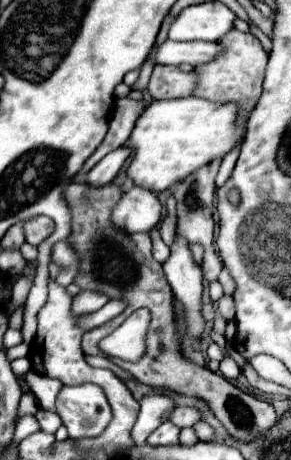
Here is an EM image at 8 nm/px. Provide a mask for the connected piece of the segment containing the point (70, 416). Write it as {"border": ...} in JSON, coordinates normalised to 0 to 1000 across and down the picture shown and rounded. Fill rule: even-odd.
{"border":[[[282,833],[282,837],[220,837],[192,867],[192,893],[213,911],[213,924],[234,933],[234,950],[337,950],[371,920],[385,915],[385,893],[371,880],[371,867],[357,850],[323,833]]]}

